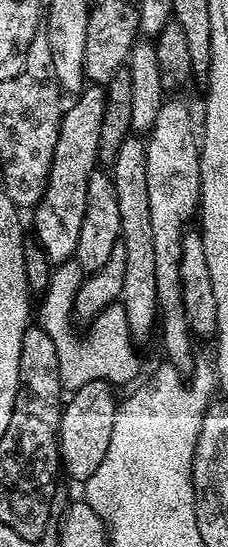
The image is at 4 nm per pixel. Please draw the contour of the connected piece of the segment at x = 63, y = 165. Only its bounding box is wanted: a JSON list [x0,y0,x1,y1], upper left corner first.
[33,85,107,265]

